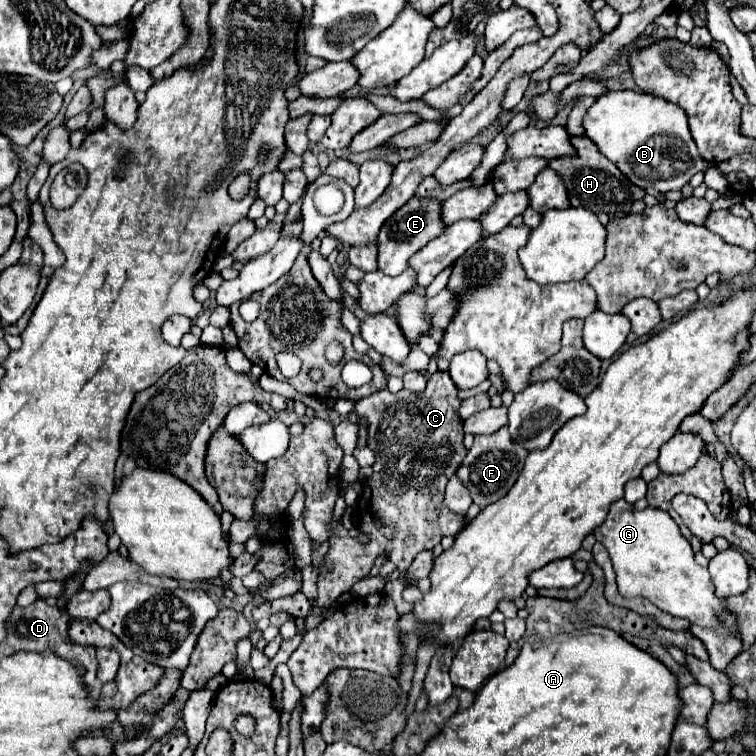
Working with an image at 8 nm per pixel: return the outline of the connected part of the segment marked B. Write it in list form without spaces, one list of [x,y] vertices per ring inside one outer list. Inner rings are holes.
[[[638,90],[608,92],[596,98],[596,104],[584,116],[584,128],[586,136],[600,148],[600,152],[604,152],[604,156],[612,160],[616,166],[620,166],[620,170],[632,180],[632,184],[642,188],[652,186],[658,192],[680,190],[696,172],[704,172],[704,168],[708,168],[708,162],[700,158],[694,138],[690,134],[688,114],[674,102],[668,102],[660,96],[650,96]]]

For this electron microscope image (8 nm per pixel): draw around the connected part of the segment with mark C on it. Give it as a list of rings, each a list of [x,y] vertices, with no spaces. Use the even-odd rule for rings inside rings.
[[[434,372],[428,380],[428,386],[420,394],[412,394],[408,390],[400,390],[398,394],[390,394],[388,390],[374,392],[362,400],[358,400],[354,412],[358,416],[368,418],[368,446],[372,450],[380,450],[376,454],[376,462],[372,466],[374,474],[364,484],[364,496],[370,498],[362,502],[360,512],[360,530],[362,536],[368,538],[368,542],[360,542],[352,536],[332,536],[330,538],[330,550],[324,556],[324,568],[318,574],[318,596],[314,600],[314,606],[332,606],[342,592],[348,592],[358,580],[362,580],[374,562],[380,556],[386,556],[392,560],[402,572],[410,566],[412,558],[422,550],[432,550],[444,536],[456,536],[462,526],[466,524],[466,518],[458,518],[454,512],[448,512],[442,504],[444,500],[444,488],[446,482],[456,474],[458,466],[462,464],[466,456],[464,448],[464,422],[460,420],[456,408],[460,408],[458,390],[450,378],[448,372]],[[436,514],[436,520],[430,520],[428,516]]]

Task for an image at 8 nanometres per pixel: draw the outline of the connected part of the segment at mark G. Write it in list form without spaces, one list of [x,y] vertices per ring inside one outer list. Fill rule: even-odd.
[[[616,500],[610,506],[606,522],[596,528],[594,536],[606,546],[612,558],[618,592],[622,596],[648,598],[660,610],[686,618],[690,624],[702,628],[724,626],[732,636],[740,636],[738,618],[728,610],[726,598],[716,596],[708,570],[694,562],[694,552],[688,540],[682,536],[678,524],[668,512],[650,506],[638,512],[626,500]]]

